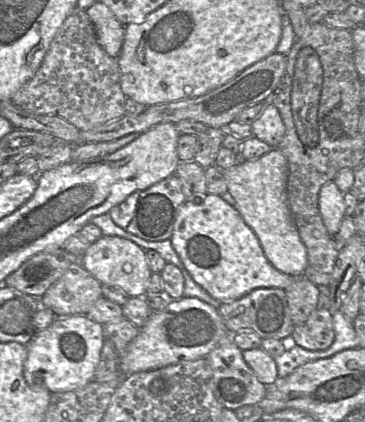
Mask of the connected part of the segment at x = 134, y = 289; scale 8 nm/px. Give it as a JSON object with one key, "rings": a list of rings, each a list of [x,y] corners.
{"rings":[[[102,235],[91,243],[84,255],[83,267],[101,284],[119,288],[129,297],[141,297],[147,292],[147,283],[153,273],[145,250],[136,243],[119,236]]]}

